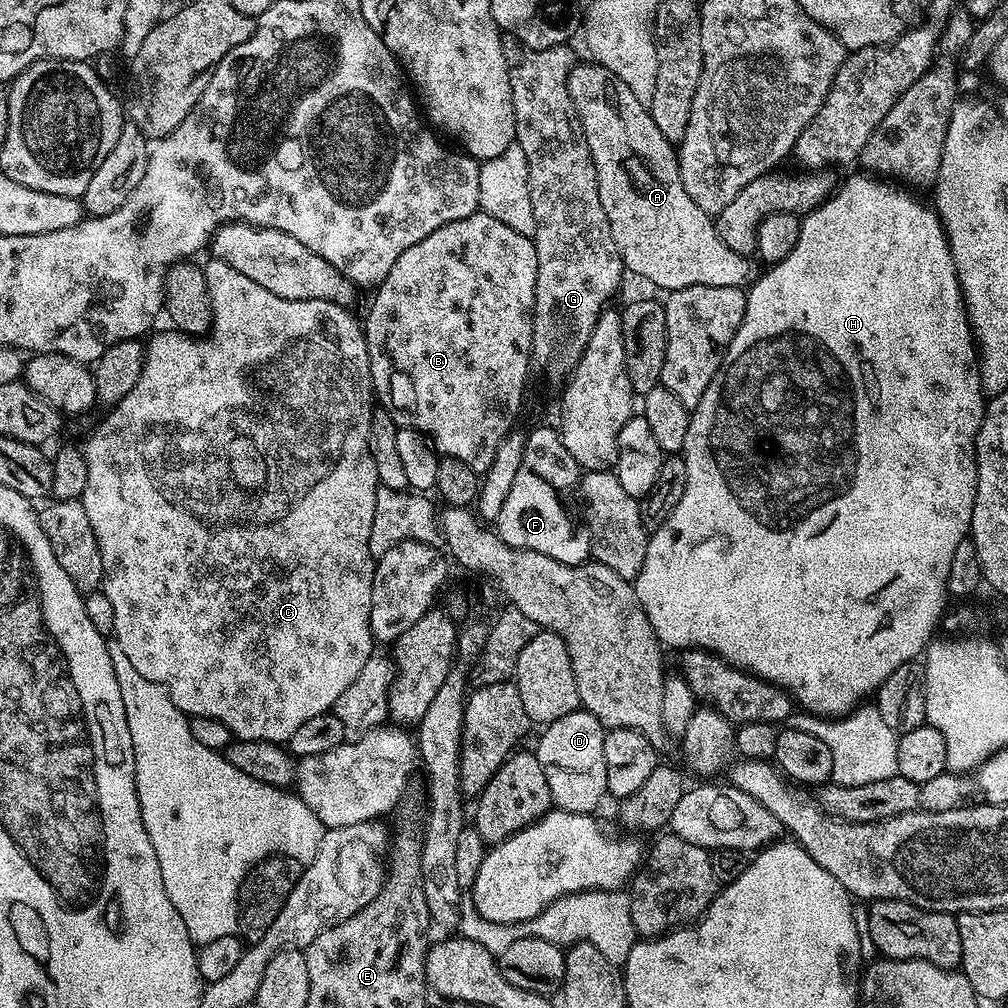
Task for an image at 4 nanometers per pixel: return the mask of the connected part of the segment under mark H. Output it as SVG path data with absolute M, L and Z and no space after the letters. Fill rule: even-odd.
M872 174L852 176L844 185L837 187L827 199L817 204L811 212L801 219L798 242L786 258L767 269L768 273L757 275L754 283L747 289L748 305L744 311L744 321L738 326L734 338L724 349L720 358L720 368L714 374L710 386L702 394L702 398L691 409L686 430L686 442L682 453L686 462L686 486L682 490L682 498L674 510L659 525L657 532L653 531L648 538L646 558L642 558L642 570L634 581L636 597L654 630L661 645L679 650L700 648L704 652L713 652L721 656L728 664L735 668L742 668L761 676L785 688L797 705L800 704L805 713L835 718L847 714L861 703L863 696L871 697L882 682L898 666L915 661L927 649L933 639L932 631L936 623L945 615L944 603L950 600L948 595L948 575L950 562L954 558L954 550L963 540L969 539L972 527L972 511L976 505L976 435L984 421L986 407L986 393L980 386L980 369L978 367L978 349L968 323L968 314L964 307L964 298L960 295L960 283L956 278L956 267L952 262L952 252L948 249L948 238L944 235L944 226L936 214L935 207L915 200L908 192L896 192L897 185L884 178L877 178Z

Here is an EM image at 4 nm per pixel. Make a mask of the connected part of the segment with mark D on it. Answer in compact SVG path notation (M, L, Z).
M577 710L558 718L547 725L534 745L542 774L550 786L553 805L565 812L592 814L597 810L600 799L606 796L606 750L604 749L605 727L594 718L594 714Z

